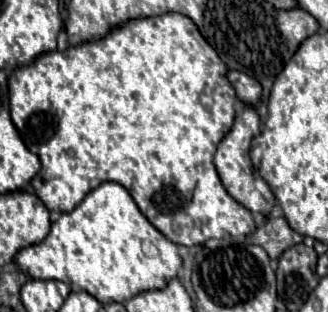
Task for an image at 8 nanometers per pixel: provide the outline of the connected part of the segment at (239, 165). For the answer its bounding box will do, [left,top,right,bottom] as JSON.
[215,106,275,214]

